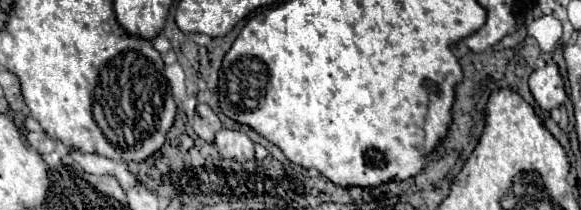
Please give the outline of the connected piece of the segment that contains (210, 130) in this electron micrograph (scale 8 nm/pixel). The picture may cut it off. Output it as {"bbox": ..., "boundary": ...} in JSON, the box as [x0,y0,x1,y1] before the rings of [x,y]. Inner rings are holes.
{"bbox":[193,104,221,144],"boundary":[[[199,104],[195,118],[193,118],[193,130],[199,138],[203,138],[205,142],[213,144],[215,142],[215,134],[221,130],[221,122],[215,116],[215,112],[207,106],[207,104]]]}

